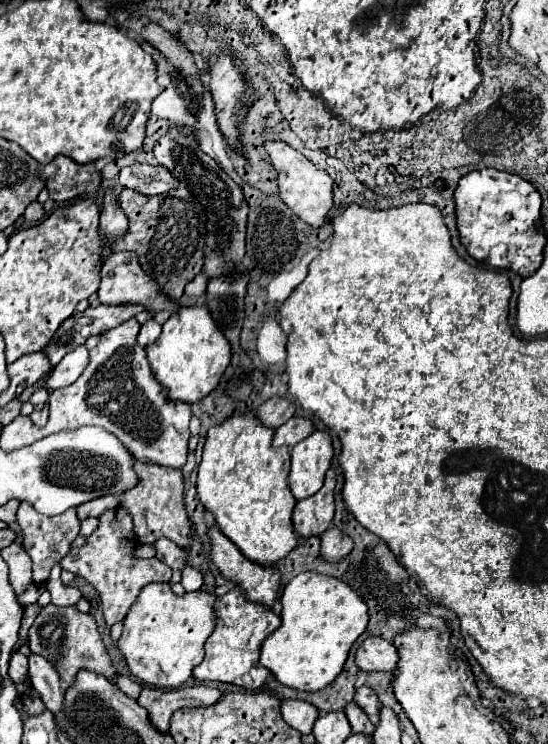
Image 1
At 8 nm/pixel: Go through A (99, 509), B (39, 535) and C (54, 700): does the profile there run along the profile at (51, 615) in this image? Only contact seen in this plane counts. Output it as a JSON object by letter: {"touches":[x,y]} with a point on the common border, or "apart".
{"A":"apart","B":"apart","C":{"touches":[53,664]}}

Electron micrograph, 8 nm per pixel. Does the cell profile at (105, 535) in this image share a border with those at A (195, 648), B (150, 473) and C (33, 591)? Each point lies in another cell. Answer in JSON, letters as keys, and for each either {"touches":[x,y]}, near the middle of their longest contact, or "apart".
{"A":{"touches":[139,593]},"B":{"touches":[131,522]},"C":"apart"}

